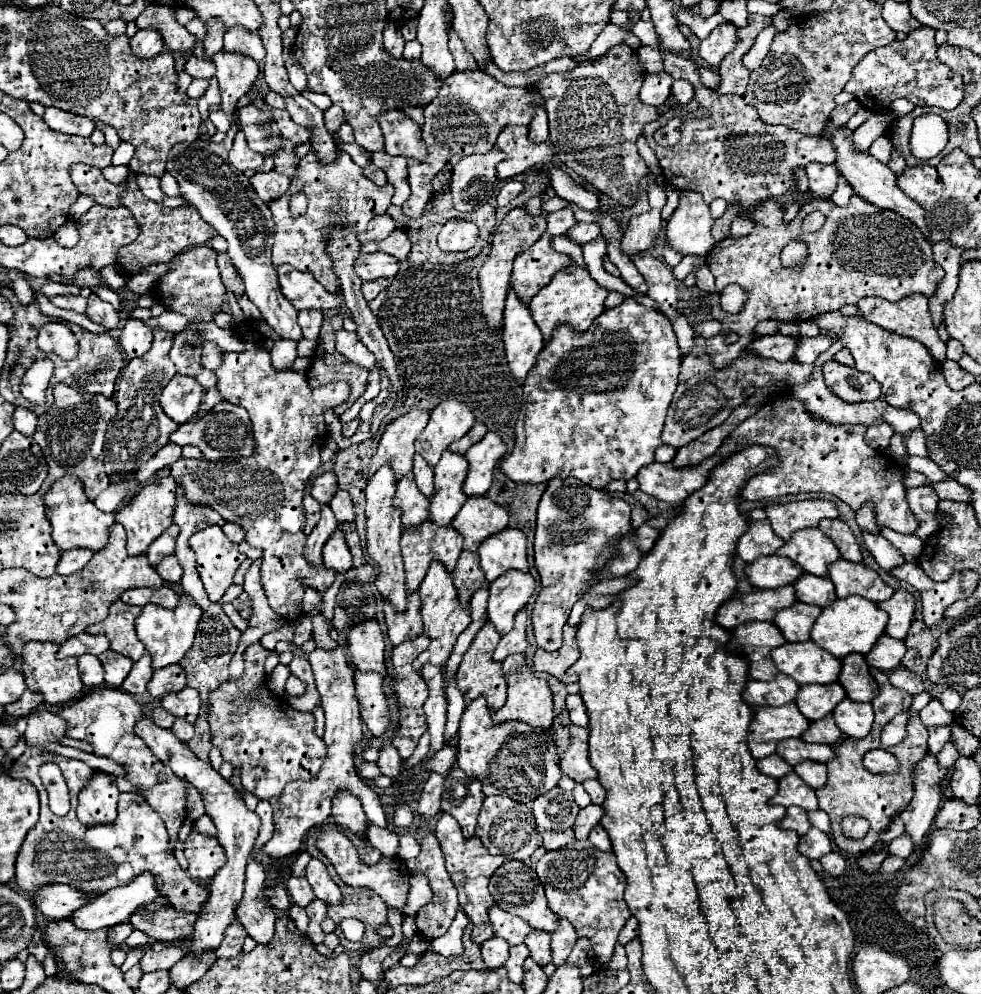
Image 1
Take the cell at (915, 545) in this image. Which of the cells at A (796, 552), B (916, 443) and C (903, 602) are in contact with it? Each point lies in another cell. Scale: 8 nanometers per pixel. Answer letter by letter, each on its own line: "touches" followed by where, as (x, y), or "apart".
A: apart
B: apart
C: apart

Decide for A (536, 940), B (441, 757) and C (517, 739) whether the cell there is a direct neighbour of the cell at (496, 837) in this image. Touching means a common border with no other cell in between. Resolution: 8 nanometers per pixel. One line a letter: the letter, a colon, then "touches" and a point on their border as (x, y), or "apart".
A: apart
B: apart
C: touches (509, 797)

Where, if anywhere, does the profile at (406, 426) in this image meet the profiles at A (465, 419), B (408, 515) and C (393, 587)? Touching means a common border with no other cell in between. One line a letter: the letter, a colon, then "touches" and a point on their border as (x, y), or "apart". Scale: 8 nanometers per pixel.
A: touches (421, 431)
B: touches (405, 474)
C: touches (388, 464)

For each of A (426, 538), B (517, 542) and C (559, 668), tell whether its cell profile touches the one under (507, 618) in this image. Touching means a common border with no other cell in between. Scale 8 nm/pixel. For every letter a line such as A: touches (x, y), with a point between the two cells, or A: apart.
A: apart
B: touches (509, 570)
C: apart

